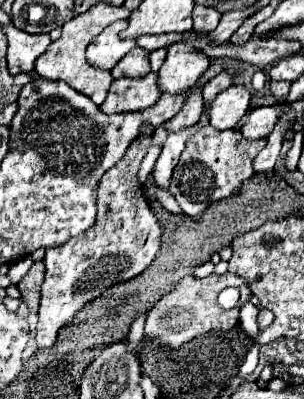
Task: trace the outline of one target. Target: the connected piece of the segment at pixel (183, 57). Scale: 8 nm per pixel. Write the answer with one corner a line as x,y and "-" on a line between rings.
174,43
168,49
168,57
160,67
158,87
162,93
182,93
198,81
200,73
208,69
208,55
194,51
186,43

